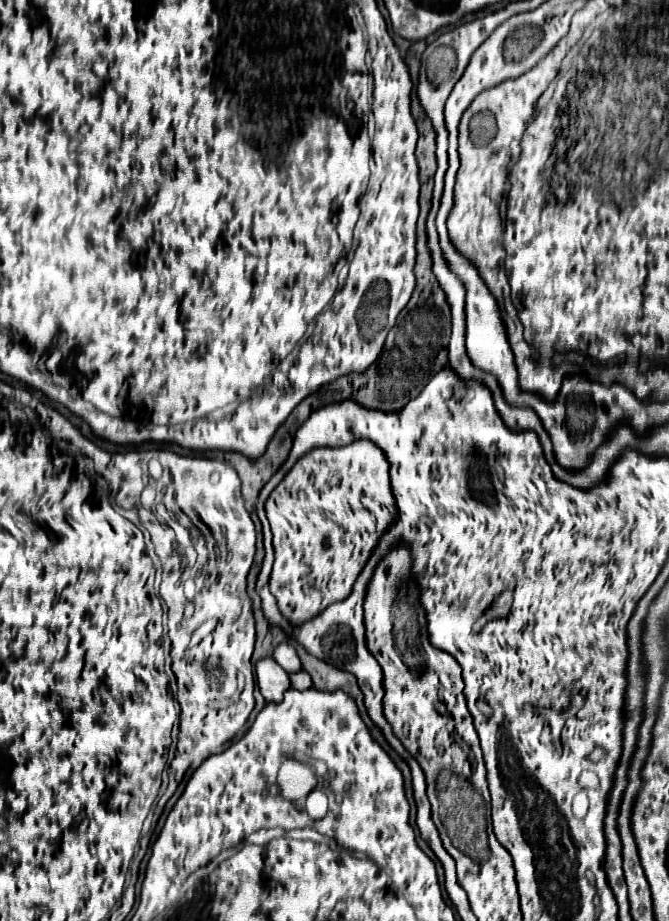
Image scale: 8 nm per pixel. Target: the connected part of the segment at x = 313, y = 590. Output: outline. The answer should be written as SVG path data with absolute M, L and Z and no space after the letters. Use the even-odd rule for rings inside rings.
M355 440L341 448L313 448L309 454L303 454L273 488L265 502L265 512L271 524L275 550L269 590L289 624L301 626L317 616L317 612L323 612L327 606L351 594L371 552L389 528L395 526L397 500L393 498L389 460L371 440ZM321 460L333 462L333 480L323 476Z

